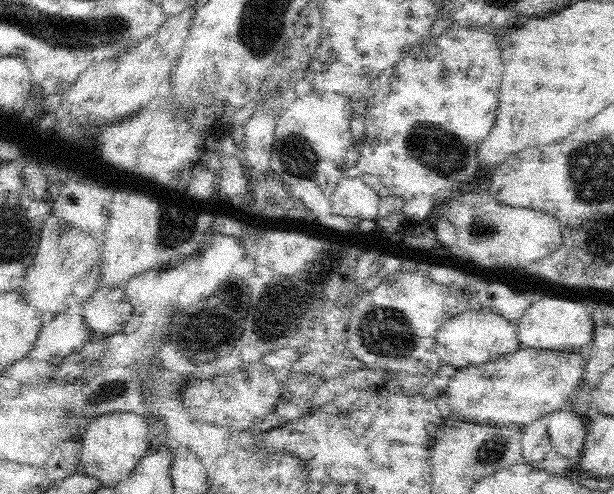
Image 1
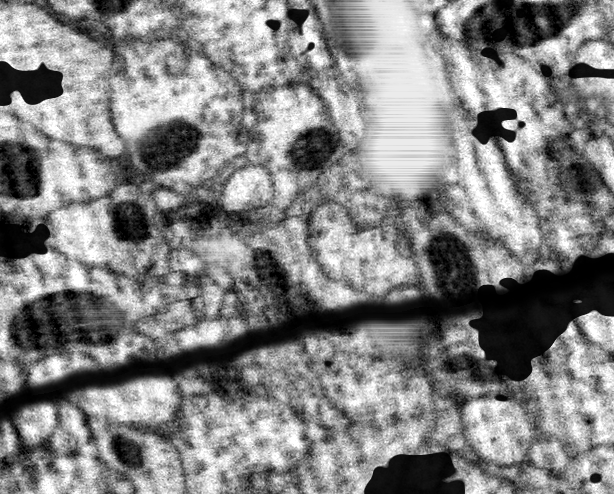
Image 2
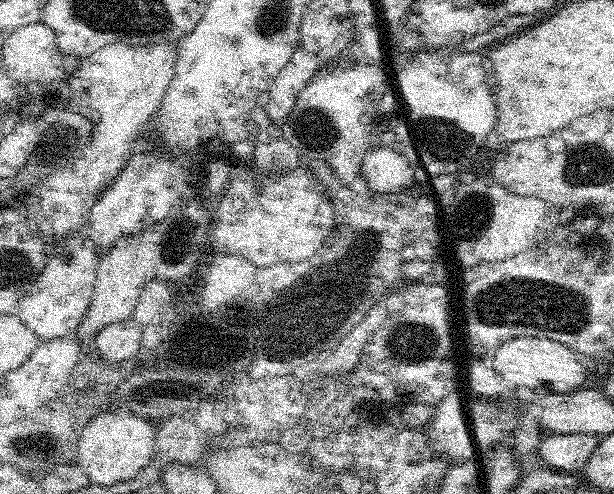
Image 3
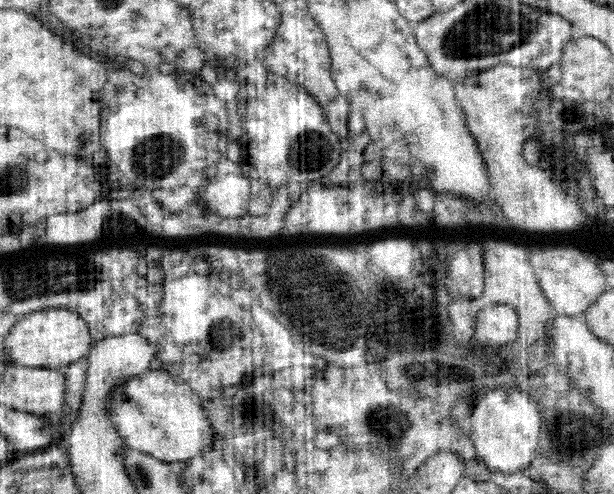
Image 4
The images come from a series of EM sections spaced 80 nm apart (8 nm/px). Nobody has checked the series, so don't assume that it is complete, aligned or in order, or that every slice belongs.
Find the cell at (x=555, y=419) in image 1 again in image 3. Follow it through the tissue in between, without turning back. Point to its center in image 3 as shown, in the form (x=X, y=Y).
(x=567, y=454)

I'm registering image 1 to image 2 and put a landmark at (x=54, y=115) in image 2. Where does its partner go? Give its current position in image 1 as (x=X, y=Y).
(x=558, y=117)

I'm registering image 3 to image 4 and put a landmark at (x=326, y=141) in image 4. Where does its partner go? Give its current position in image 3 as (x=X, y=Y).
(x=298, y=115)

